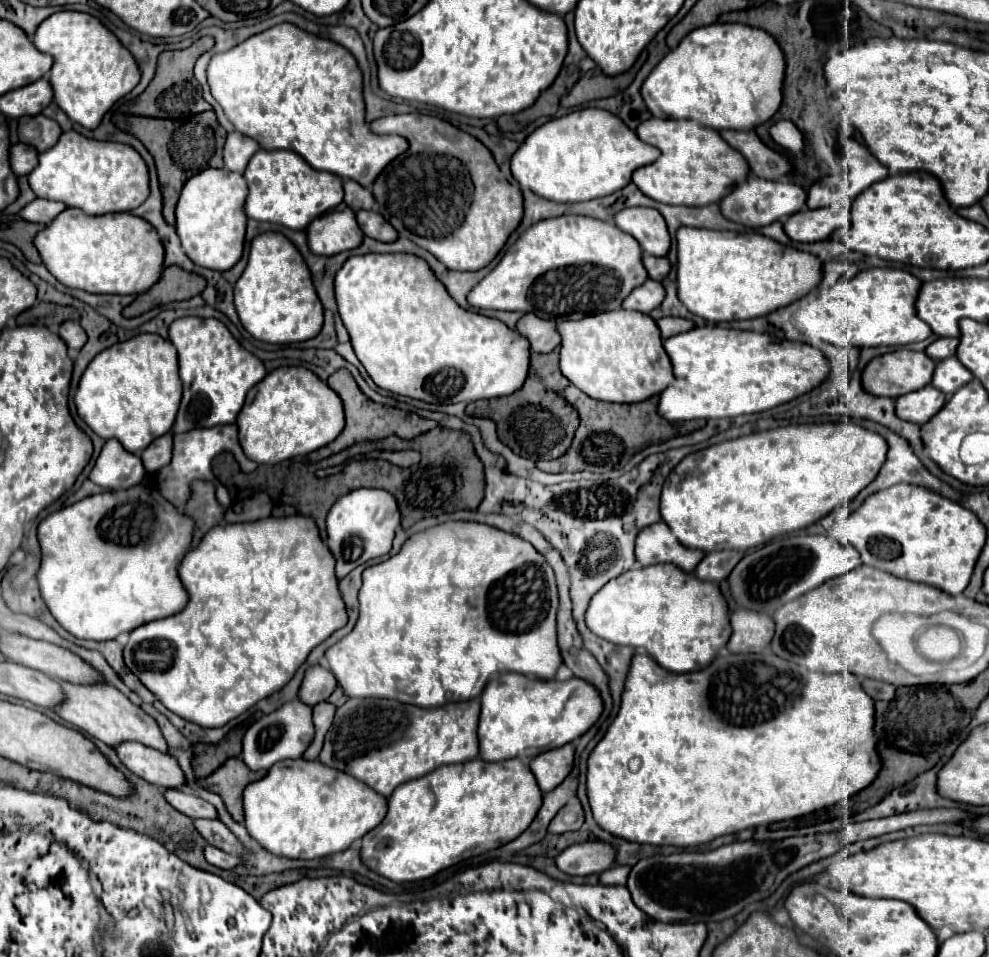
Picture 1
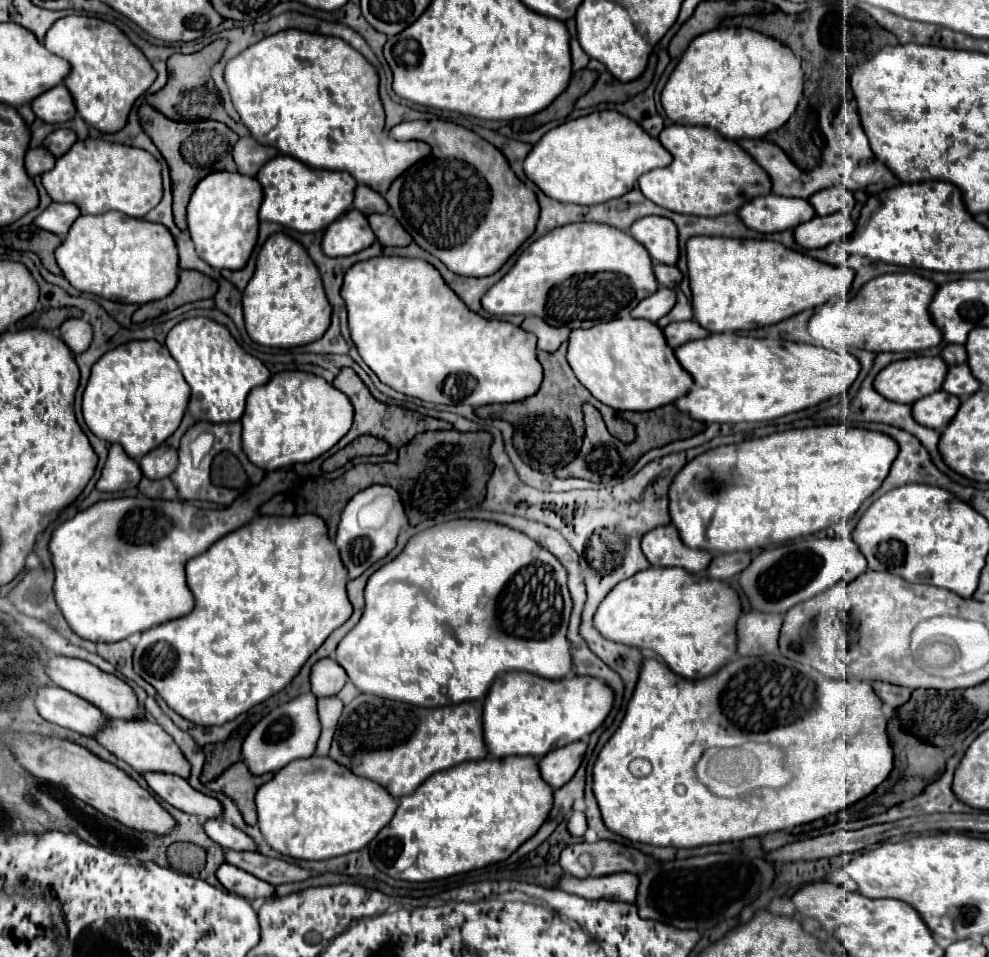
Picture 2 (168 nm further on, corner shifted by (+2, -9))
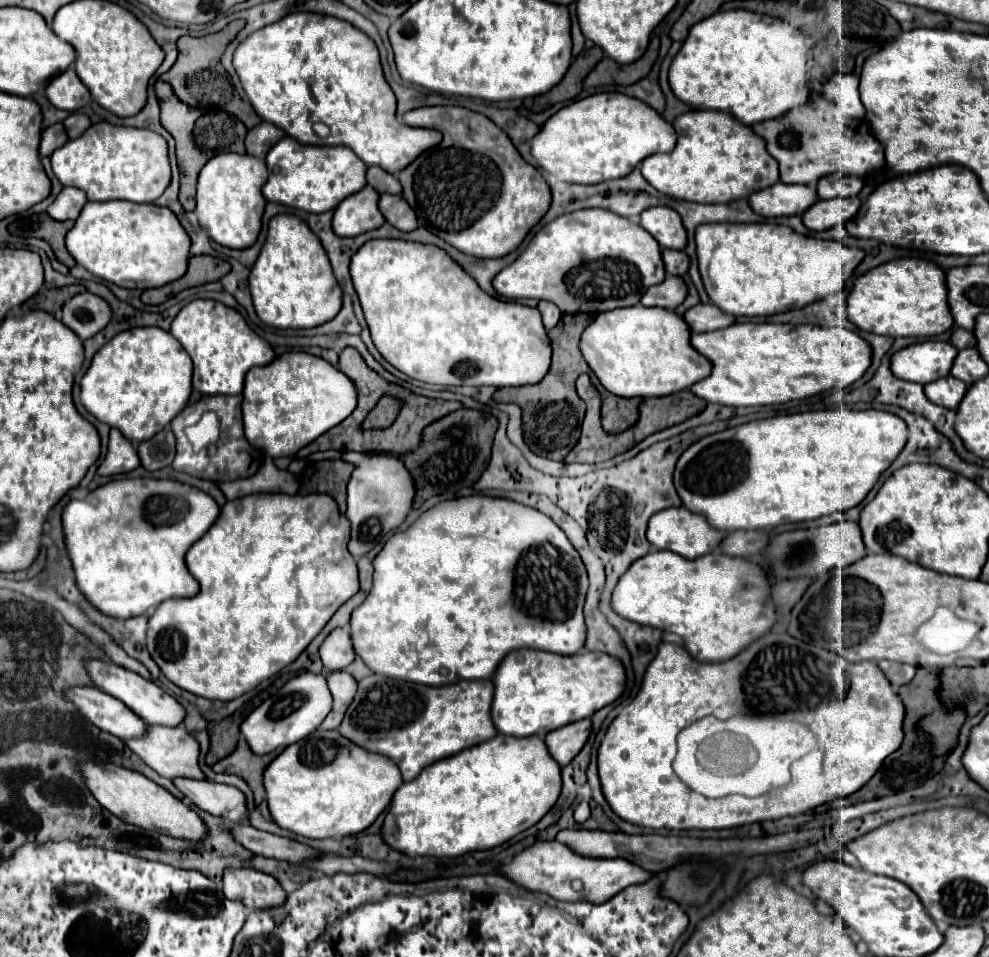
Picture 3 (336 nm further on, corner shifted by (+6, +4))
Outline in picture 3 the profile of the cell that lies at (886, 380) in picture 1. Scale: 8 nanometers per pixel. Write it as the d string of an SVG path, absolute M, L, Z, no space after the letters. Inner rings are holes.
M921 342L901 348L891 356L891 372L909 382L927 384L949 374L957 350L949 342Z

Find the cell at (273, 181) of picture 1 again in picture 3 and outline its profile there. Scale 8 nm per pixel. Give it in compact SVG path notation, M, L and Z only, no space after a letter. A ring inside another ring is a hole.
M285 136L267 158L269 180L263 186L263 196L267 202L277 202L311 214L321 214L333 210L347 196L359 192L365 186L367 166L345 146L305 146L297 140Z

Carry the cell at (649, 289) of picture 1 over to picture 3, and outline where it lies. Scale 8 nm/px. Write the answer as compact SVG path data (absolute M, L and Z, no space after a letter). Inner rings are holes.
M665 276L665 280L661 284L651 286L643 298L641 304L643 306L659 306L665 310L673 310L675 306L679 306L687 296L687 286L679 276Z

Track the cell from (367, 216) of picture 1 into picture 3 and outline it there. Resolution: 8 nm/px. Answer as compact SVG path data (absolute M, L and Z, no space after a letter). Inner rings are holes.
M381 194L379 210L385 216L385 222L389 222L391 226L395 226L401 232L411 232L417 228L417 218L401 196Z

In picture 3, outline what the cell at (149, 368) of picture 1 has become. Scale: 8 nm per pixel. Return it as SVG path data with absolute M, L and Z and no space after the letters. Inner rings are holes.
M131 328L113 336L97 350L81 380L81 402L99 422L121 430L121 434L129 440L143 442L161 432L185 408L191 394L191 370L193 366L189 354L169 332L161 328Z

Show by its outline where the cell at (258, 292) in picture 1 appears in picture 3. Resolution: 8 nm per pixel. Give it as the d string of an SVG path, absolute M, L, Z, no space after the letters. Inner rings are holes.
M277 214L269 222L267 238L249 274L249 292L261 322L273 328L315 328L329 322L341 310L341 288L331 272L329 258L309 226L293 214Z

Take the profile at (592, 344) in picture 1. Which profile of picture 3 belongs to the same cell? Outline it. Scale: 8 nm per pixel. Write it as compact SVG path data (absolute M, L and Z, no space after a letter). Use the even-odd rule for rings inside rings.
M637 304L633 308L599 312L581 334L579 350L605 390L623 398L633 398L633 396L649 398L649 396L667 396L679 390L687 390L691 384L711 374L709 360L697 354L689 346L689 338L691 338L689 328L685 326L685 322L681 322L681 316L677 316L675 312L669 312L665 308L645 308Z

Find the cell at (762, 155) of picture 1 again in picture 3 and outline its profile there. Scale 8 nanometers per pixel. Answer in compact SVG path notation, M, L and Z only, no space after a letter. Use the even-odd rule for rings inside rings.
M815 96L807 104L791 112L801 112L801 148L797 150L783 148L779 146L779 140L777 140L783 128L789 128L791 124L787 118L765 120L765 122L757 122L751 126L753 132L767 142L767 152L779 162L781 182L809 186L811 182L815 184L825 174L833 174L833 172L847 172L851 176L863 178L869 172L885 166L883 146L873 138L869 126L865 122L853 122L847 126L839 124L835 120L835 106L827 98Z

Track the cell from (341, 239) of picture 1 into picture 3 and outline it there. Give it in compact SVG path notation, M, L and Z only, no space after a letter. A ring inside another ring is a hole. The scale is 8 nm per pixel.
M371 186L345 198L335 208L333 232L341 238L353 238L379 228L385 220L377 208L377 198L379 194Z

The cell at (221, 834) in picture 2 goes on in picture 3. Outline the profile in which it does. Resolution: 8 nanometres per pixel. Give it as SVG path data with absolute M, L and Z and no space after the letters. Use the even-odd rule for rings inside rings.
M243 822L233 824L231 834L243 848L247 848L259 856L285 860L291 864L299 864L301 860L317 856L317 852L313 852L311 848L307 848L295 840L281 838L281 836L275 836L269 832L261 832L257 828L253 828L251 824L243 824Z

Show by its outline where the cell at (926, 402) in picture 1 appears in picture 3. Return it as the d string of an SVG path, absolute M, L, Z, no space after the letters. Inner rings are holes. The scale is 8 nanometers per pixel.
M945 376L935 382L929 382L923 388L925 388L925 396L929 398L929 402L933 402L937 406L945 406L949 410L955 410L959 406L959 402L967 390L967 386L953 376Z

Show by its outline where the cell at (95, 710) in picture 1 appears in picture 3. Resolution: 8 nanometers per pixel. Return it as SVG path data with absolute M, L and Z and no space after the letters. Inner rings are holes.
M147 724L145 728L145 734L139 736L139 738L129 738L129 740L123 740L125 746L135 752L147 766L151 766L157 774L165 776L165 778L177 778L177 776L183 776L183 778L205 778L203 772L199 770L199 764L197 764L197 758L199 758L199 744L197 740L185 730L185 726L153 726L153 724Z

